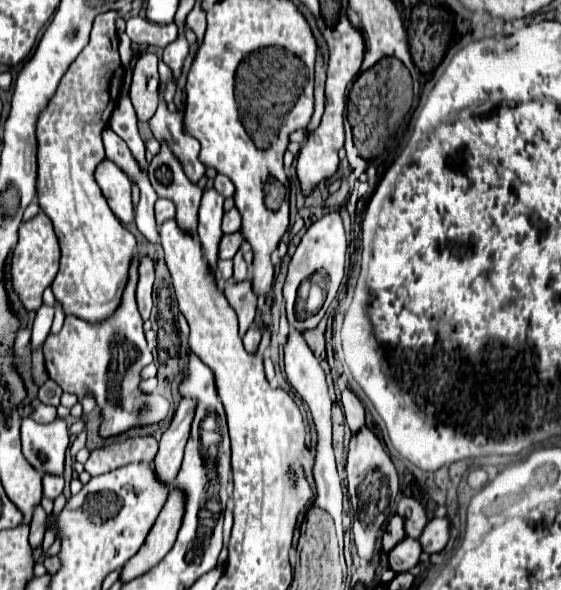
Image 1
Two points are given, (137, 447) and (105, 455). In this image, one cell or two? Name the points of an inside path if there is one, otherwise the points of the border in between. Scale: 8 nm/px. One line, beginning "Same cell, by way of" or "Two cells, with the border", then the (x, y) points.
Same cell, by way of (121, 451)

